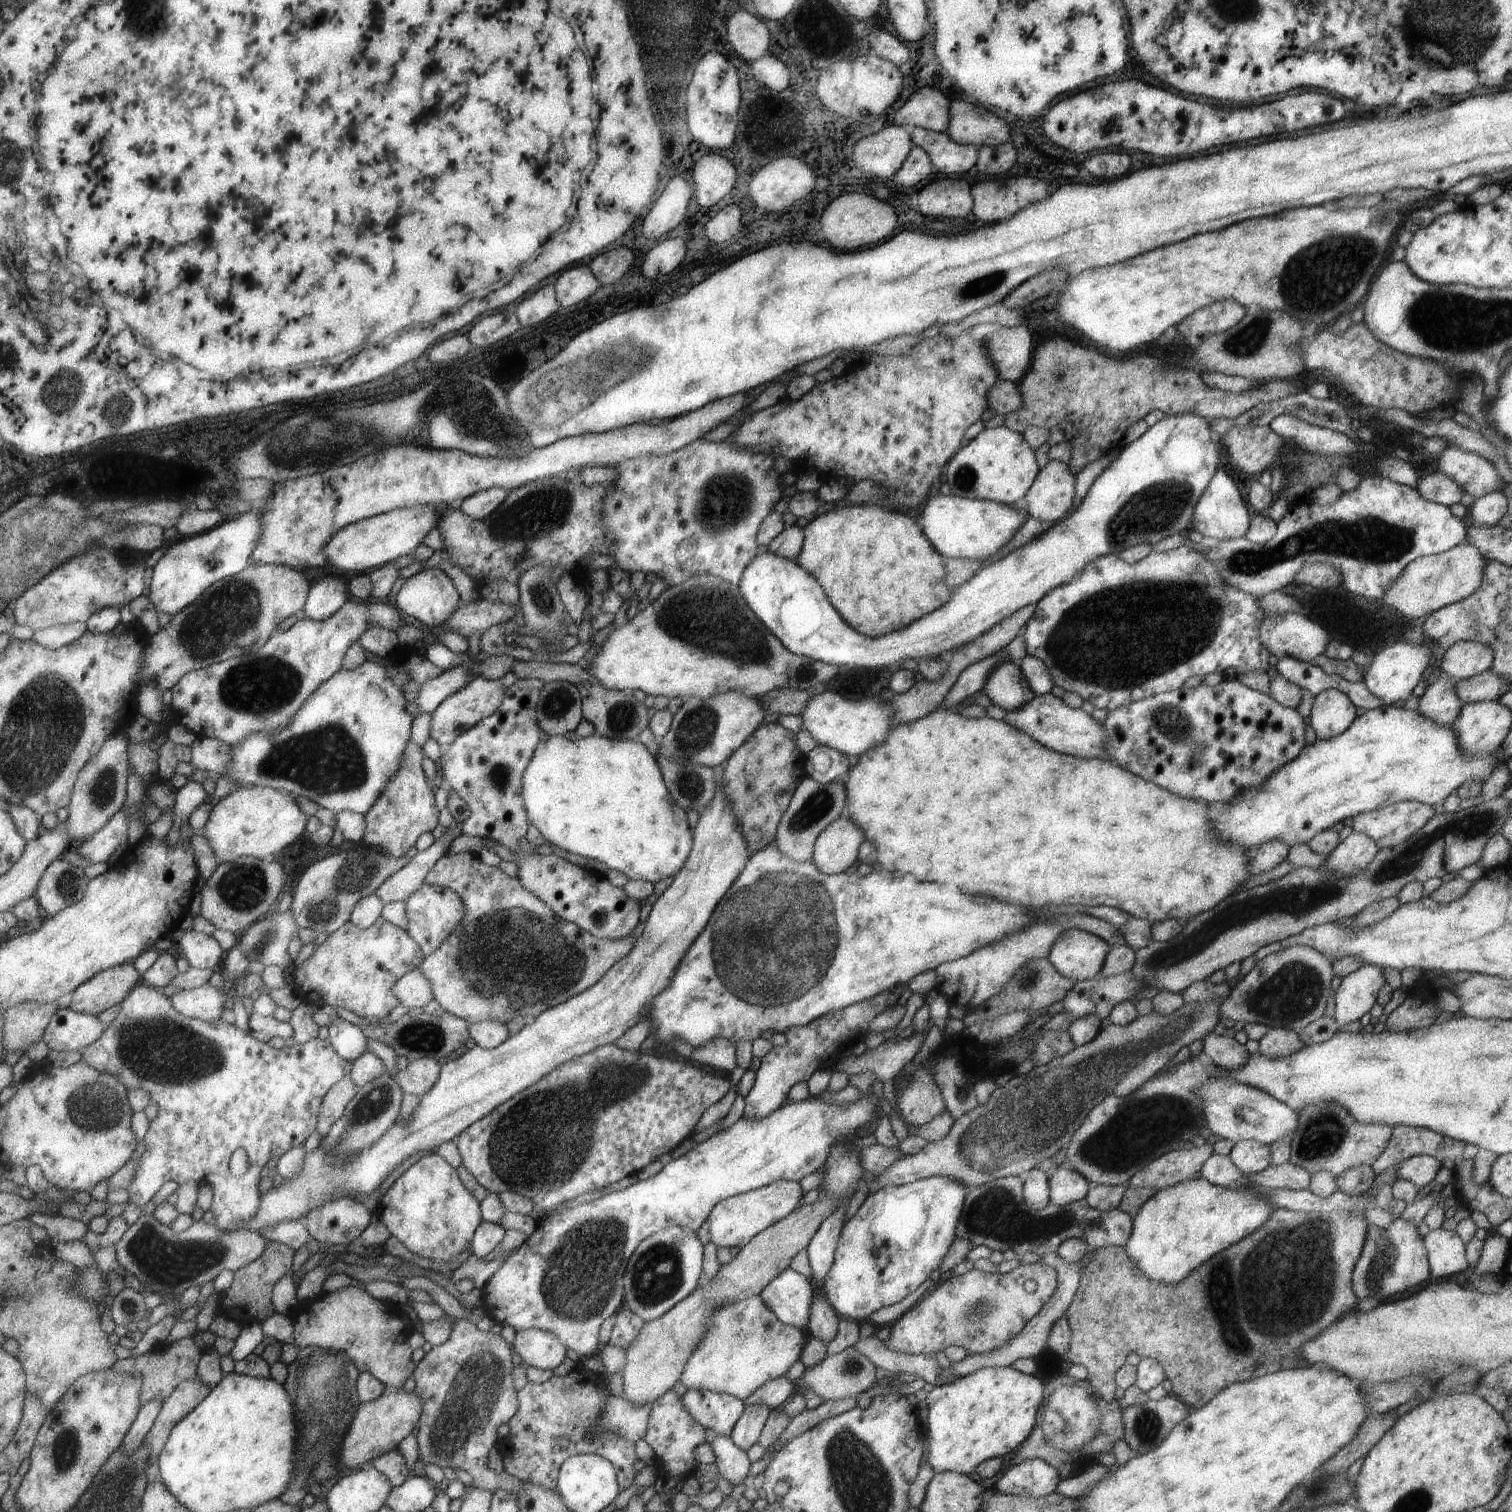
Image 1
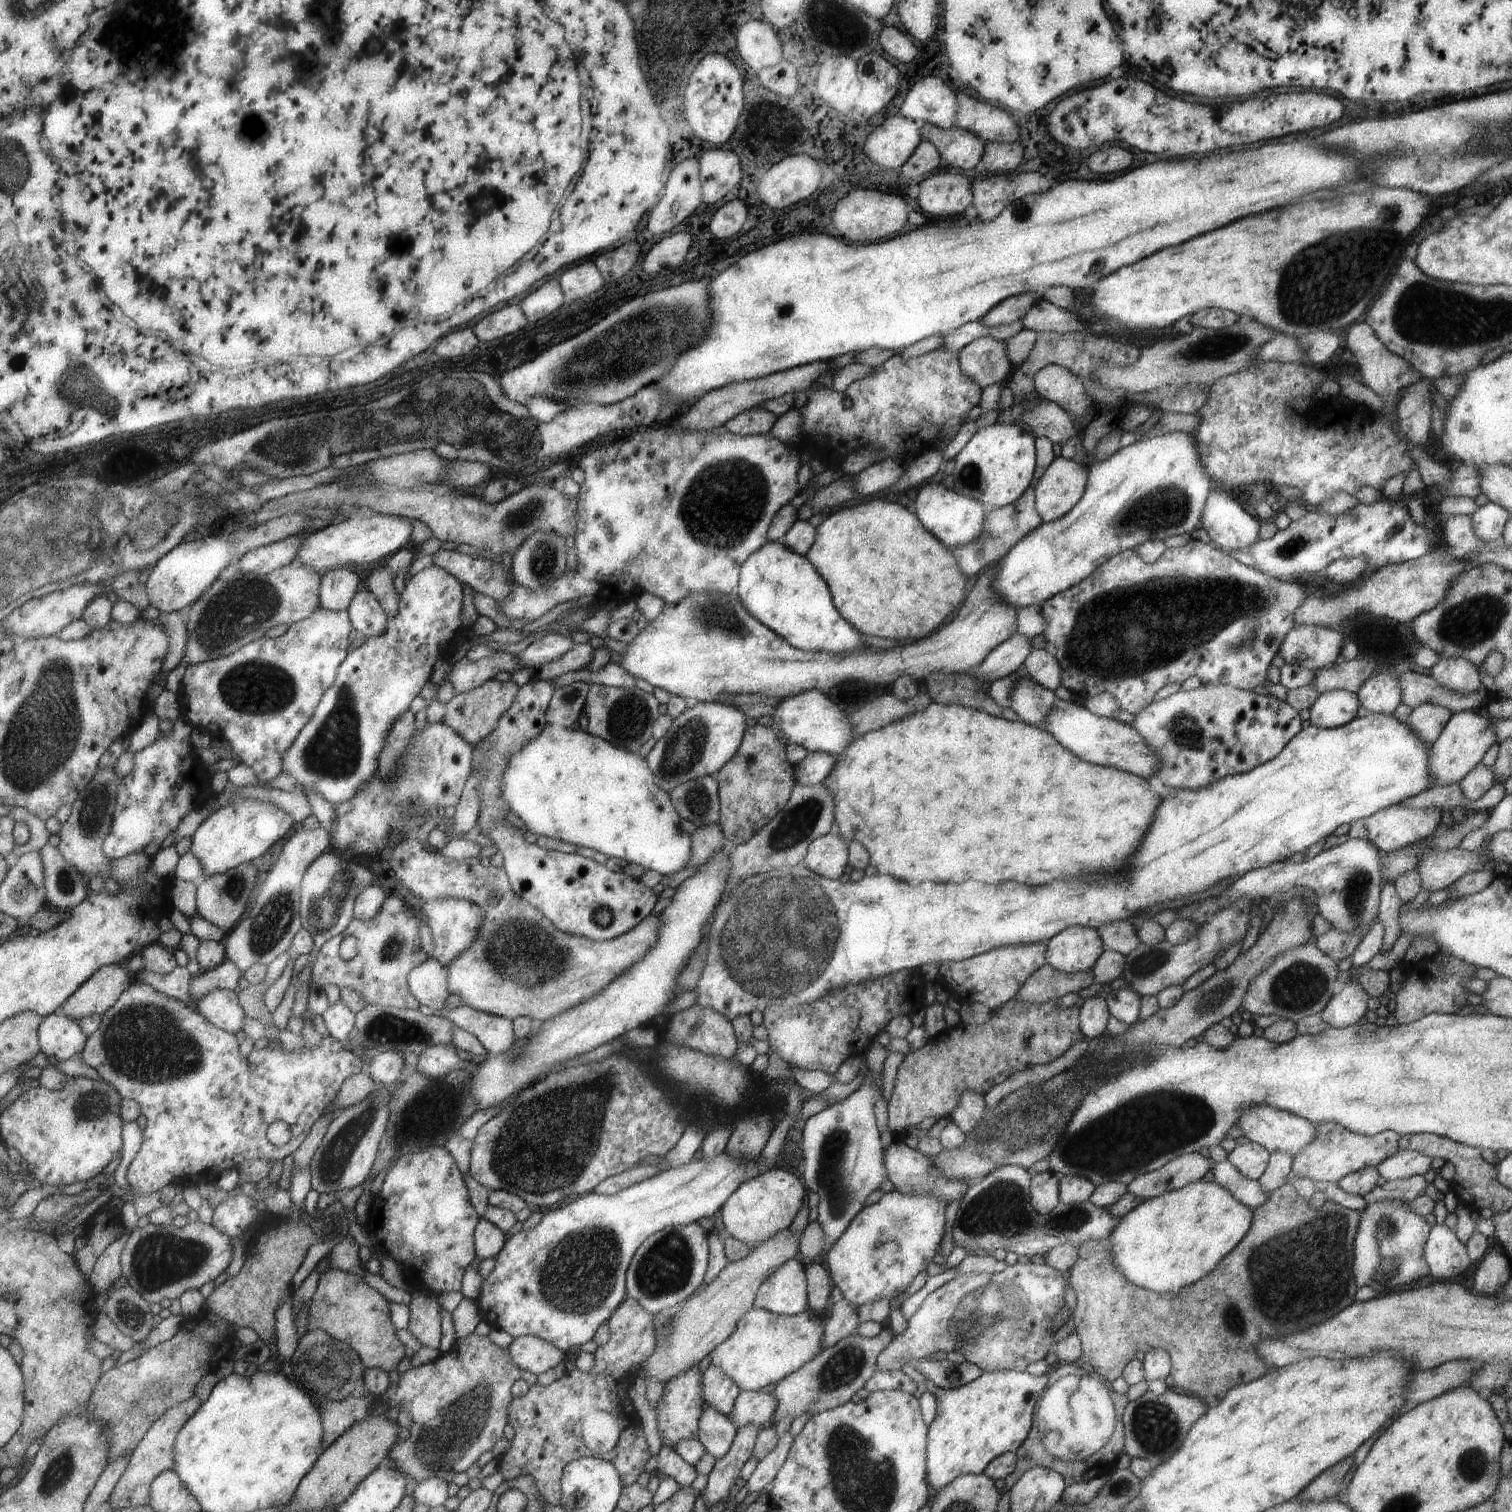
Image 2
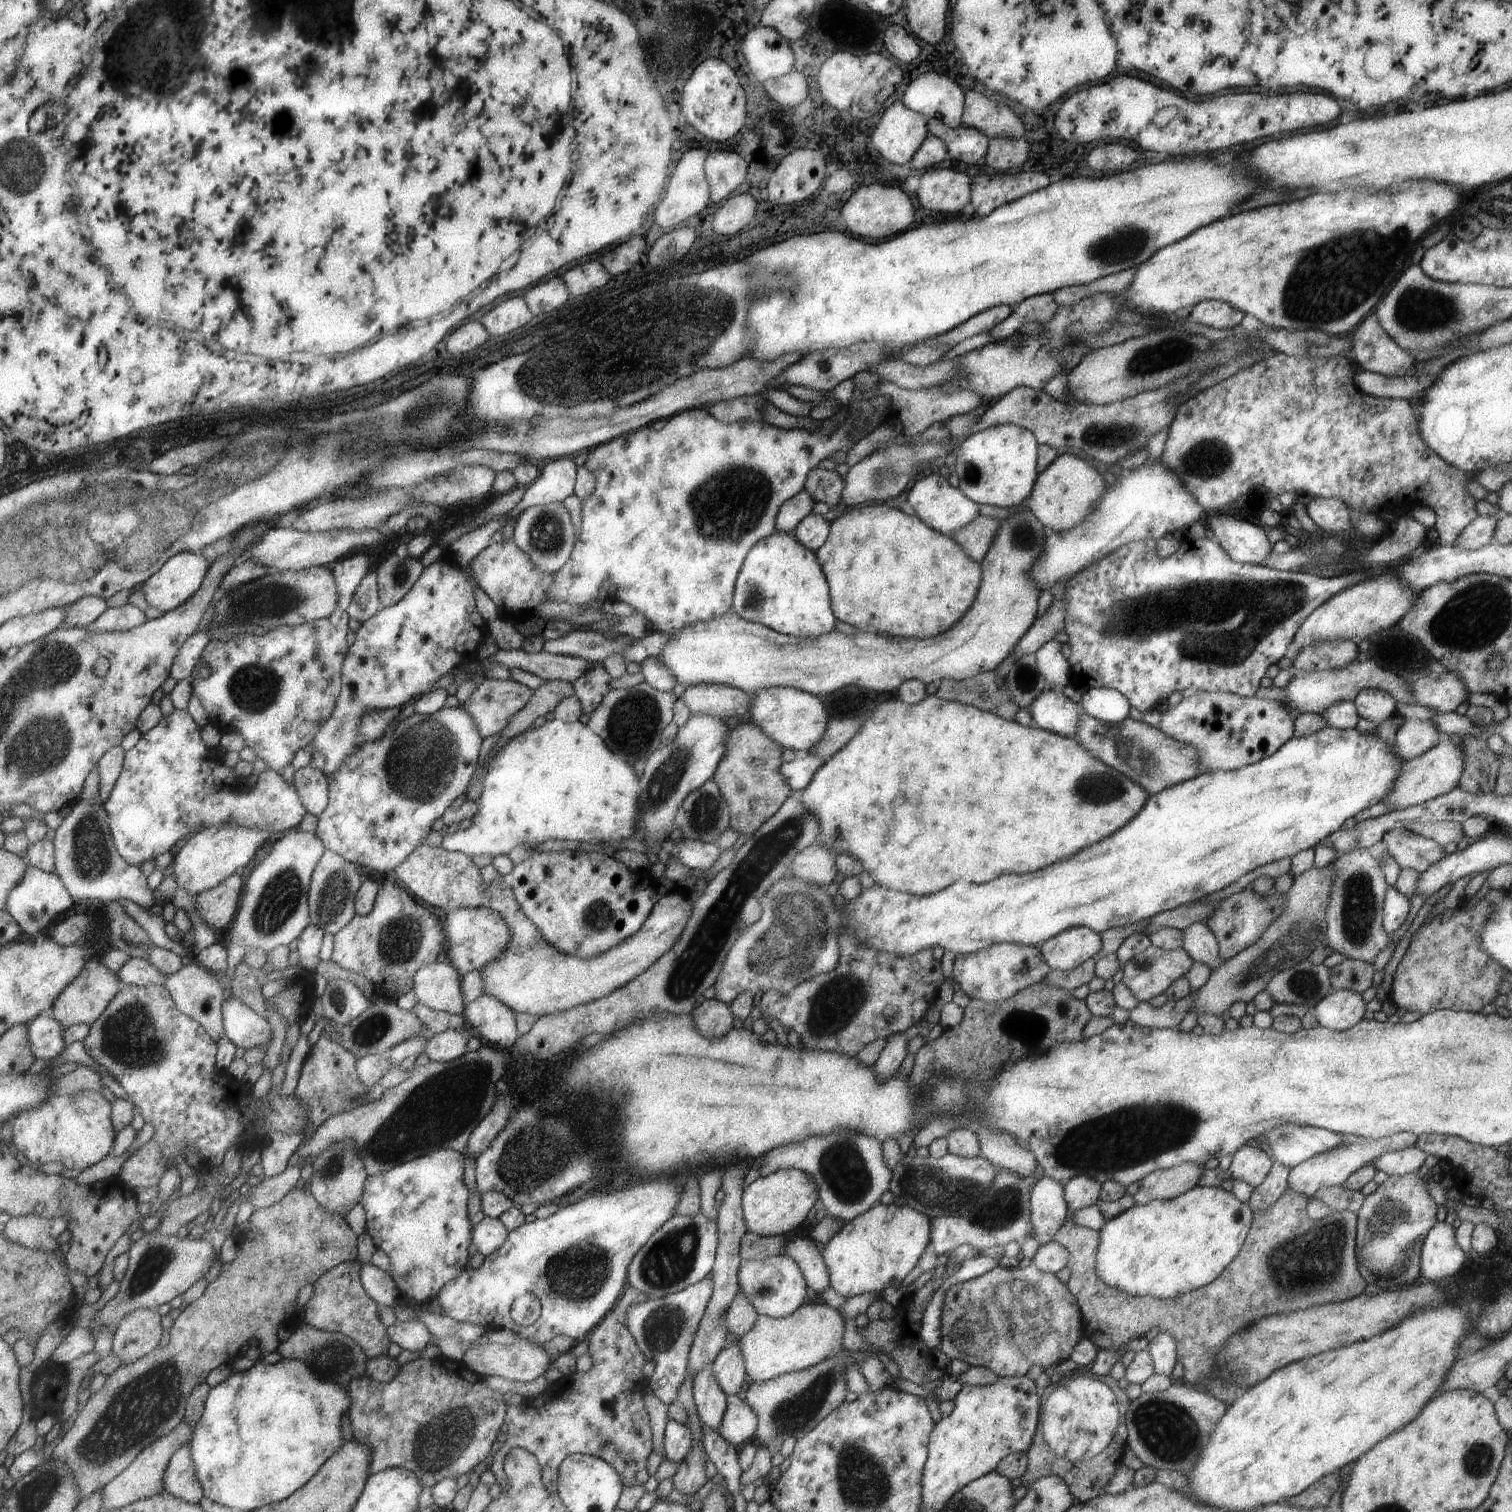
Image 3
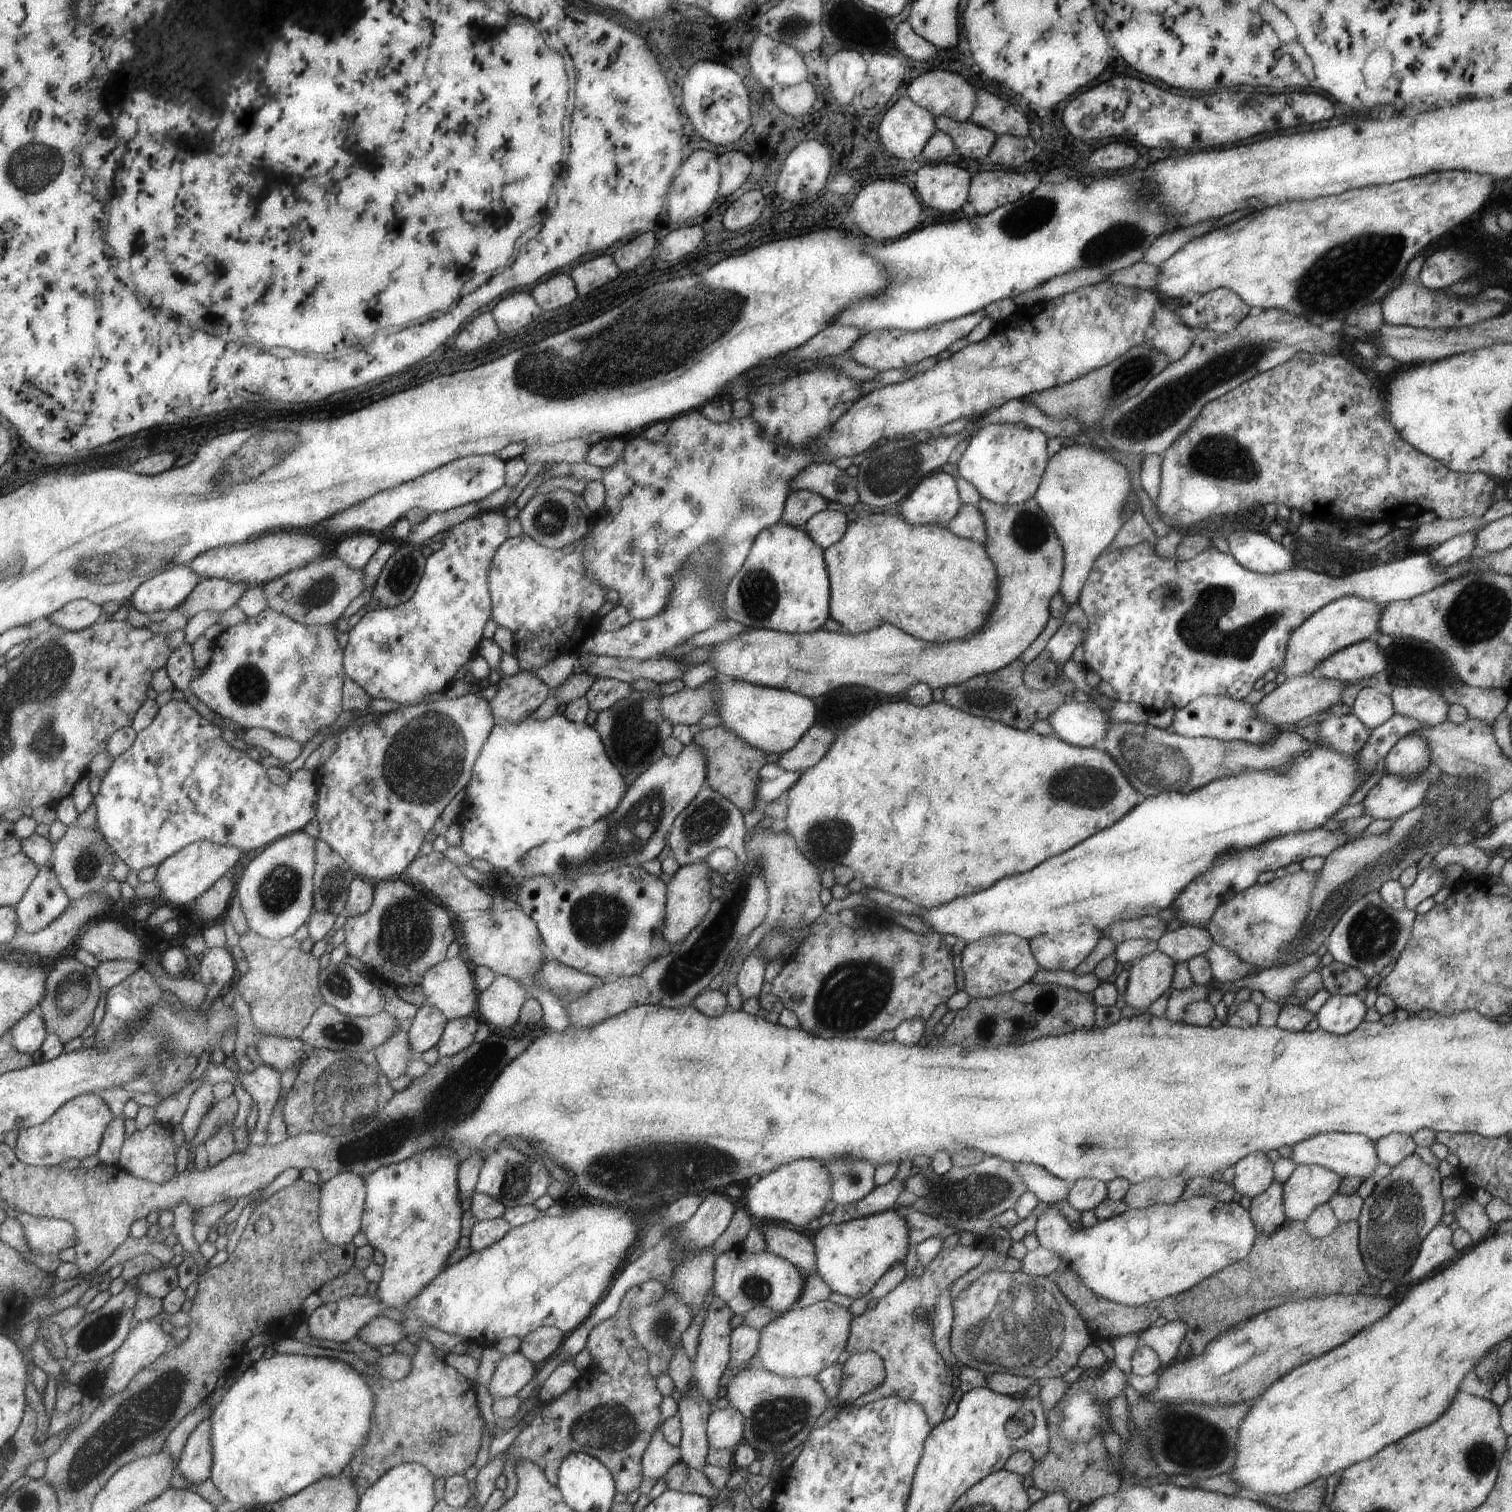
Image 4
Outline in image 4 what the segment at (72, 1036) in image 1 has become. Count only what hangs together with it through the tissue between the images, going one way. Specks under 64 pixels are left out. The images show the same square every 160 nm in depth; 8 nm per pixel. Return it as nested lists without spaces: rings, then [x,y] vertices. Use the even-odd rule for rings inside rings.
[[[31,1012],[11,1028],[8,1038],[19,1052],[34,1054],[43,1047],[49,1035],[43,1016],[39,1012]]]

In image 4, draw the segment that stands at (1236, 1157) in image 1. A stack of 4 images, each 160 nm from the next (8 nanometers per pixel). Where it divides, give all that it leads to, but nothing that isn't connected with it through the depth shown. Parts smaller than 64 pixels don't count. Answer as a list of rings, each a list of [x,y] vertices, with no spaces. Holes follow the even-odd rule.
[[[1254,1151],[1241,1160],[1237,1160],[1233,1168],[1233,1191],[1250,1199],[1261,1194],[1273,1179],[1273,1164],[1266,1154]]]

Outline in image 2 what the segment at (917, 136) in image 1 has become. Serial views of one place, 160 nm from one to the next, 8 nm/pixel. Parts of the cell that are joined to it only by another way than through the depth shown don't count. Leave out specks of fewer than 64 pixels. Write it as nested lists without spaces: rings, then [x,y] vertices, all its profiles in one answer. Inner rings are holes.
[[[919,123],[919,128],[921,138],[937,149],[943,166],[967,170],[982,160],[984,140],[976,134],[955,126],[945,130],[929,123]]]

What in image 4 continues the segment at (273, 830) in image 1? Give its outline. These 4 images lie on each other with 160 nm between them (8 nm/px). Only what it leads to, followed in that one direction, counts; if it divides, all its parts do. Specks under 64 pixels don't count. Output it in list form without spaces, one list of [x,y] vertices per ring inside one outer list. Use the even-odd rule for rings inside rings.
[[[211,840],[193,842],[158,867],[155,879],[160,887],[161,902],[174,907],[197,902],[207,890],[211,890],[219,882],[219,878],[229,874],[231,868],[241,858],[241,854],[245,854],[245,851],[239,846],[225,846]]]

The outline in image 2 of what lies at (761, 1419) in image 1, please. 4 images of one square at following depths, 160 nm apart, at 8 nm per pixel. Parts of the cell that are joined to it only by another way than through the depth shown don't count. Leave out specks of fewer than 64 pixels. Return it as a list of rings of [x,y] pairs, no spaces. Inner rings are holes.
[[[751,1423],[738,1428],[729,1450],[716,1459],[700,1494],[706,1508],[727,1500],[729,1488],[740,1476],[740,1470],[745,1461],[752,1455],[758,1430]]]

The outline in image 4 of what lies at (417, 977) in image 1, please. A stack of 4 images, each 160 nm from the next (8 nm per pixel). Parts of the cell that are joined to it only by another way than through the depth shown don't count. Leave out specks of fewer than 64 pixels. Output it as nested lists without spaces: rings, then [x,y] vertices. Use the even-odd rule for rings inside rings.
[[[457,955],[433,966],[426,973],[420,987],[426,1001],[443,1012],[448,1021],[474,1015],[478,1011],[479,992],[475,984],[474,968],[463,956]]]

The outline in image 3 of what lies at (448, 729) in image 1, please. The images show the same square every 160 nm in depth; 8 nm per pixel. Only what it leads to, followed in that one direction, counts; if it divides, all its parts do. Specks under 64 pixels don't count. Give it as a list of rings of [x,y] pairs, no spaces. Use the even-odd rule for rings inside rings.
[[[486,679],[478,683],[469,700],[462,707],[475,718],[483,738],[497,734],[507,726],[523,706],[530,701],[533,691],[511,679]]]

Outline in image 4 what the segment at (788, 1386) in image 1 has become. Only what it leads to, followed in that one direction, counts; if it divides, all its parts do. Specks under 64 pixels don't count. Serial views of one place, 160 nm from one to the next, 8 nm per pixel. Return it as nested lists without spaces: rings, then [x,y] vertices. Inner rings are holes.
[[[733,1406],[725,1410],[713,1408],[706,1421],[707,1443],[713,1449],[730,1452],[743,1442],[743,1416]]]

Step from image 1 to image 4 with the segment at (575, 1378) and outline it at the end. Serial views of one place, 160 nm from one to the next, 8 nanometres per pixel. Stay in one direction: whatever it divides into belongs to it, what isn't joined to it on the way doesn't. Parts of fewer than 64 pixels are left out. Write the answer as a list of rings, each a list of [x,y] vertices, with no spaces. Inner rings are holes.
[[[657,1280],[629,1288],[620,1296],[612,1316],[589,1330],[585,1349],[592,1357],[590,1366],[561,1396],[541,1408],[505,1450],[501,1474],[507,1484],[499,1494],[499,1500],[506,1501],[515,1495],[513,1468],[519,1460],[531,1460],[551,1484],[556,1484],[559,1464],[570,1453],[584,1453],[597,1458],[612,1475],[616,1492],[628,1494],[639,1487],[643,1478],[643,1452],[651,1434],[661,1424],[662,1396],[657,1391],[655,1377],[648,1372],[647,1352],[643,1352],[629,1328],[629,1312],[631,1306],[637,1308],[655,1301],[666,1289]]]

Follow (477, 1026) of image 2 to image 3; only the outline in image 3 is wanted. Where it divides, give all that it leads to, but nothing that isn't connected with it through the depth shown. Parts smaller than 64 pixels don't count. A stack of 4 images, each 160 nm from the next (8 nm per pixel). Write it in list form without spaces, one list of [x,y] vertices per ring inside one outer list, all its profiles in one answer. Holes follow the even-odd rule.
[[[486,994],[465,1003],[463,1012],[466,1025],[483,1043],[495,1049],[510,1048],[518,1038],[516,1013],[503,1006],[495,996]]]

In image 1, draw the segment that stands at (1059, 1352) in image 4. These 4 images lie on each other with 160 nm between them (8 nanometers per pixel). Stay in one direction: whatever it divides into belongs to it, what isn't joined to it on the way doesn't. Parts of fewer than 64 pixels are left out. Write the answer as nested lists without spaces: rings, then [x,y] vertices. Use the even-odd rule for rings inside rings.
[[[1039,1261],[1017,1265],[1006,1273],[987,1273],[972,1268],[954,1277],[947,1274],[938,1278],[932,1289],[896,1319],[890,1328],[890,1336],[884,1340],[884,1345],[893,1352],[907,1355],[930,1355],[947,1347],[961,1347],[968,1355],[992,1351],[1020,1333],[1026,1322],[1037,1314],[1048,1296],[1056,1289],[1056,1284],[1055,1270]],[[1026,1279],[1035,1281],[1036,1288],[1033,1292],[1023,1289],[1023,1282]]]

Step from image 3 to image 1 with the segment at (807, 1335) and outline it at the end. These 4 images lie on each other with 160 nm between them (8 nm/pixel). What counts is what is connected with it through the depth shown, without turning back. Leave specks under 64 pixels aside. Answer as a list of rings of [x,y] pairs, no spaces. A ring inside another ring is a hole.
[[[759,1296],[729,1303],[718,1308],[708,1318],[704,1337],[688,1357],[679,1381],[685,1385],[686,1389],[707,1389],[719,1394],[727,1393],[742,1401],[767,1381],[784,1376],[789,1367],[799,1360],[804,1344],[803,1329],[779,1322]]]

